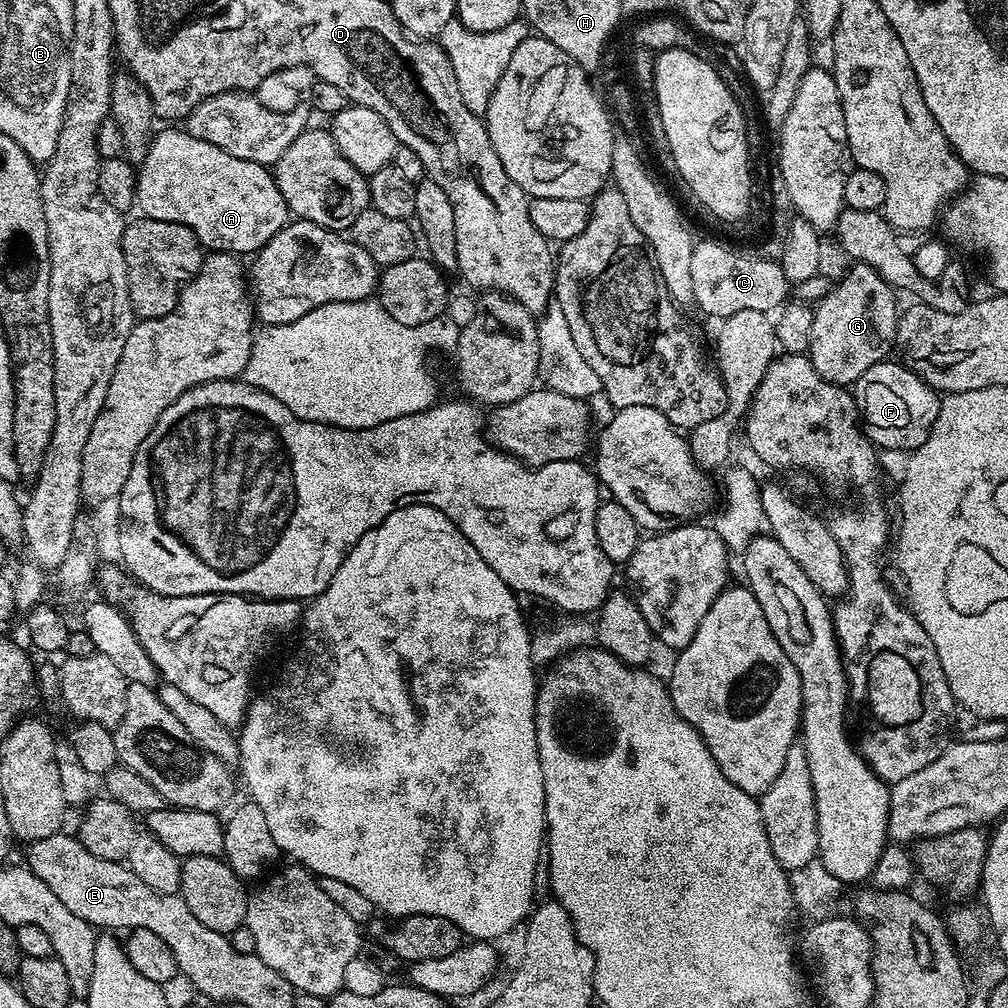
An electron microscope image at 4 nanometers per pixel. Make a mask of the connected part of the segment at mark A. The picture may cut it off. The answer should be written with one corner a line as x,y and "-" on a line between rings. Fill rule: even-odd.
168,126
165,132
157,131
153,135
149,146
148,153
143,163
138,166
136,173
136,204
141,208
143,215
149,220
161,220
162,222
178,222
182,226
186,226
190,230
194,230
196,237
200,239
201,245
205,249
214,252
231,252
233,254
255,254
262,246
266,246
266,242
270,242
270,238
274,238
274,234
278,234
278,230
282,230
285,224
289,223
290,213
286,202
282,198
282,190
278,190
276,185
276,177
263,164
255,164
254,162
246,162
242,158
234,158
234,154
226,154
226,150
222,150
218,146
214,146
210,142
206,142
202,138
194,138
187,130
178,129
176,126

